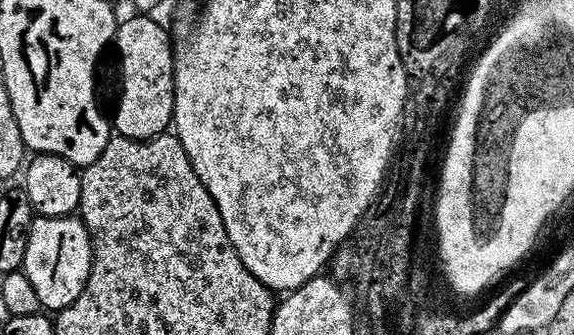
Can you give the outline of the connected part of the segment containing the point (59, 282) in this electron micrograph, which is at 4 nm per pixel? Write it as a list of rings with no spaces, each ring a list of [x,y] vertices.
[[[34,217],[29,229],[23,269],[27,280],[31,280],[35,288],[35,296],[39,296],[46,311],[62,310],[76,300],[79,292],[83,292],[83,284],[87,284],[92,263],[93,249],[89,243],[89,233],[85,231],[80,217]]]

